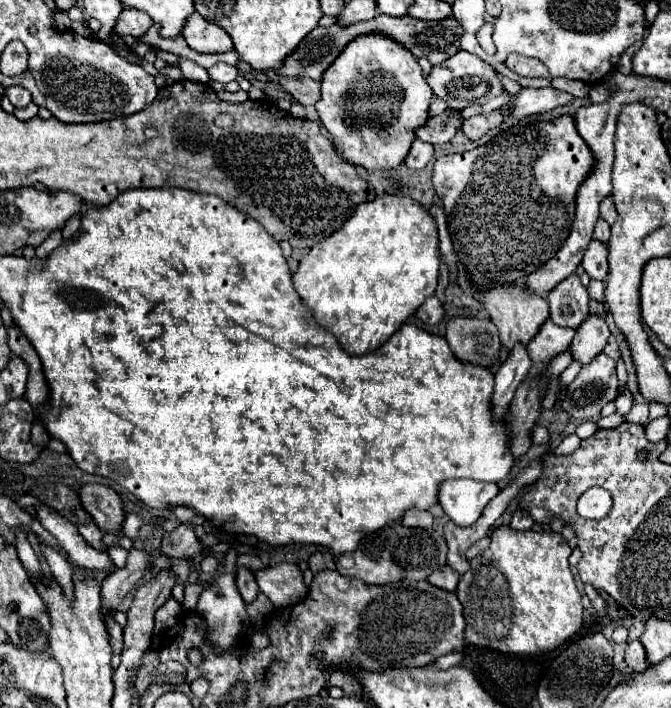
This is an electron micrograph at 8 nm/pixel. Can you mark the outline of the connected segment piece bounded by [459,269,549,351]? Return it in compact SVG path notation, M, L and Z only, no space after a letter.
M461 269L459 271L459 287L467 295L471 295L475 299L481 299L485 303L487 311L491 313L491 321L499 329L501 345L507 351L513 351L513 347L517 343L527 347L529 341L539 333L541 325L549 319L549 303L545 299L541 299L539 295L535 295L533 291L529 291L525 285L503 285L503 289L491 289L487 293L475 293L475 289L471 289L471 283L467 281L467 273L463 273L463 269Z

